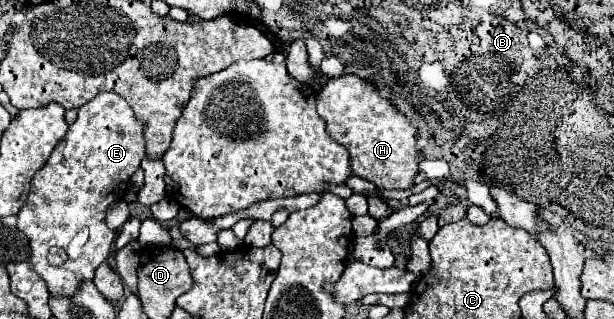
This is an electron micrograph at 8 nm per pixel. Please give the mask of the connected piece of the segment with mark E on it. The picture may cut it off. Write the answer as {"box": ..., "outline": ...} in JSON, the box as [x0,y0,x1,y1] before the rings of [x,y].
{"box":[17,92,145,296],"outline":[[[101,92],[79,108],[79,118],[75,124],[69,126],[69,132],[55,146],[55,152],[49,156],[47,164],[33,176],[29,198],[17,214],[17,228],[29,240],[29,264],[47,282],[49,294],[73,296],[83,282],[93,280],[95,268],[107,260],[115,232],[107,228],[105,212],[109,204],[121,198],[121,190],[127,190],[129,178],[135,170],[139,170],[139,164],[145,156],[143,132],[145,124],[135,118],[125,98],[115,92]]]}

